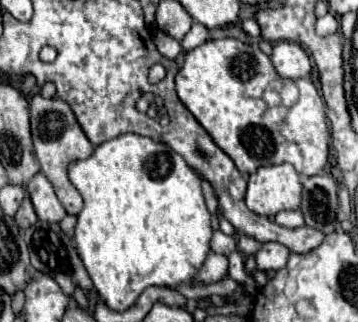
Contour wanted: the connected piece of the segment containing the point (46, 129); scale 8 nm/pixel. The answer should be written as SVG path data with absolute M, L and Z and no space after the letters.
M36 94L30 100L30 128L32 128L34 154L36 154L36 158L38 158L40 166L42 166L42 174L46 174L46 178L52 182L52 186L54 186L54 190L58 194L58 200L62 202L66 212L78 216L78 212L82 210L82 196L78 194L78 190L70 182L70 178L66 174L66 166L72 160L88 158L94 152L94 146L86 138L86 134L82 132L82 128L76 122L70 106L66 102L62 102L62 100L42 98L40 94Z

